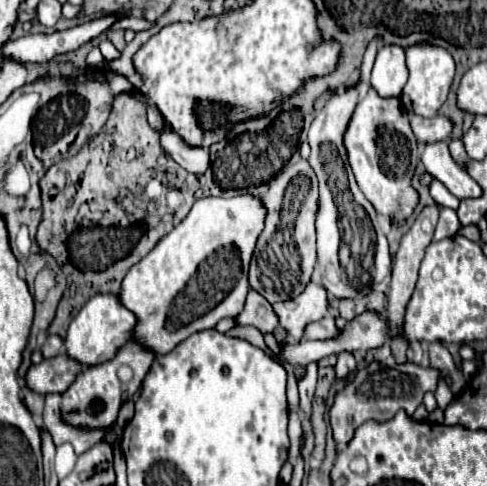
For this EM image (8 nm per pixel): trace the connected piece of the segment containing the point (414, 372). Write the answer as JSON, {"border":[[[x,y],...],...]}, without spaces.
{"border":[[[372,361],[366,367],[348,375],[344,389],[334,395],[334,403],[330,407],[330,427],[332,427],[332,437],[336,441],[336,451],[338,453],[344,451],[350,437],[354,435],[354,429],[368,419],[388,421],[400,409],[412,415],[416,407],[422,403],[424,393],[436,389],[438,375],[440,375],[438,369],[416,365],[412,361],[396,363],[394,367],[384,367],[378,361]]]}

